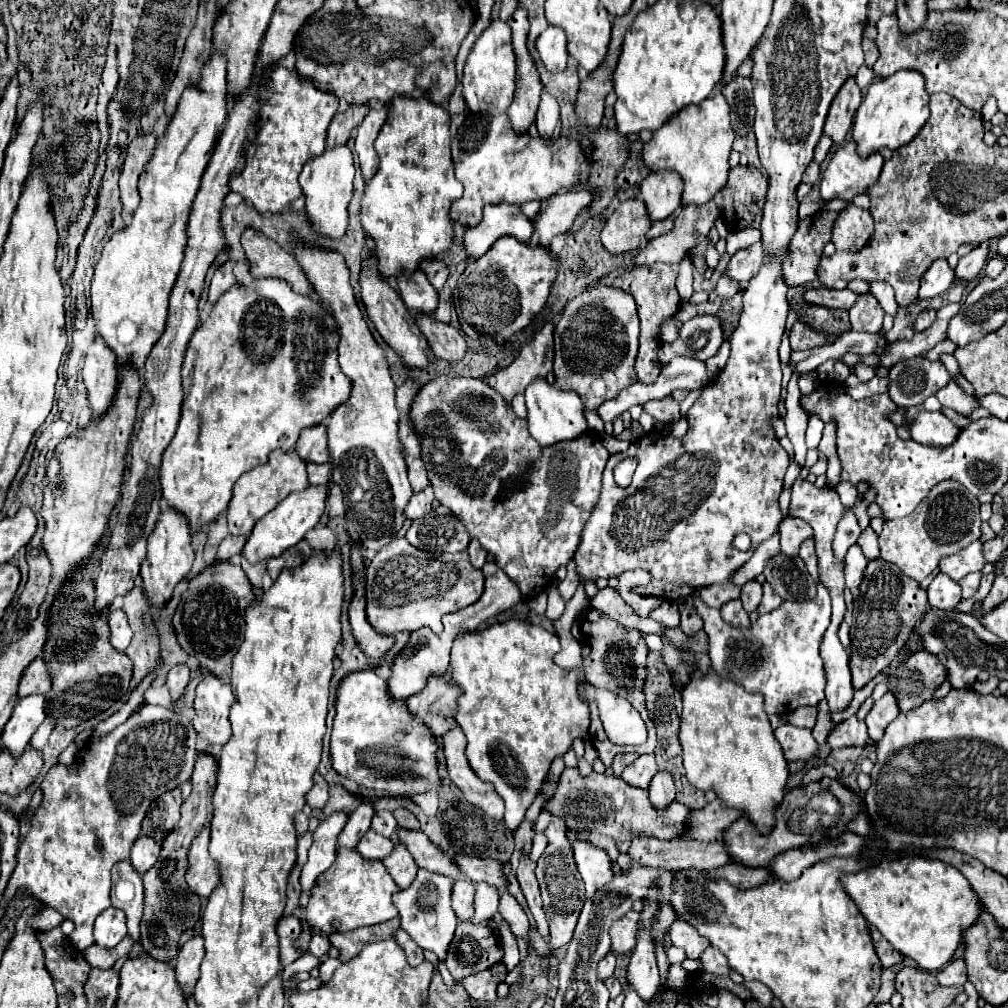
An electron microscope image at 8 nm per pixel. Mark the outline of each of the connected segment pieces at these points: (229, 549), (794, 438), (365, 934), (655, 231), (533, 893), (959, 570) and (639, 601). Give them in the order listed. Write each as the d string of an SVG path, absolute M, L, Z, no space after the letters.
M227 535L223 539L223 543L219 545L219 551L215 555L217 561L225 561L225 559L231 559L235 555L239 555L243 551L243 545L247 543L247 537L245 535Z
M797 371L793 373L789 385L787 385L787 415L785 415L785 427L787 427L787 437L791 439L793 447L795 447L795 461L799 465L805 463L805 453L807 453L807 445L805 445L805 429L807 429L807 411L801 407L801 393L797 387L799 375Z
M395 917L395 919L383 921L379 925L355 929L351 933L333 933L333 935L329 935L329 943L339 951L339 959L345 963L345 961L353 959L365 945L383 941L383 939L391 939L397 929L399 929L399 919Z
M671 217L665 219L665 221L657 221L657 223L653 223L651 229L647 231L647 241L655 239L655 237L659 237L659 235L663 235L663 233L667 233L671 227L673 227L673 219L671 219Z
M525 855L521 861L519 861L519 867L517 867L517 873L515 873L519 885L521 885L521 891L527 899L527 905L529 905L529 911L531 915L535 917L537 925L539 925L539 933L545 937L545 941L549 941L549 933L547 933L547 919L545 919L545 913L543 913L543 907L541 907L541 895L539 895L539 883L537 883L537 877L535 877L535 861L531 861L529 855Z
M973 541L967 549L961 549L959 553L943 557L943 561L939 561L939 571L949 575L953 581L959 581L971 571L981 571L985 563L987 561L983 557L983 543Z
M623 591L621 597L623 597L623 599L633 607L633 611L639 613L641 617L647 617L653 609L657 609L657 607L663 603L663 599L659 599L659 597L641 597L641 595L635 595L635 593L631 593L631 591Z

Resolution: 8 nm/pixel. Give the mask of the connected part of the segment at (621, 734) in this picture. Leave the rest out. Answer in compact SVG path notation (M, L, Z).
M585 683L585 697L587 701L597 701L599 715L605 727L605 733L611 743L615 745L643 745L647 741L645 721L627 703L627 699L613 695L607 689L595 689Z

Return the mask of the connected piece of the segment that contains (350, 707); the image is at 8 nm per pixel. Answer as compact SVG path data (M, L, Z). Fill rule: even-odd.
M357 671L347 675L339 685L335 707L337 715L331 733L331 757L333 757L333 769L341 777L353 779L359 787L383 791L395 797L423 795L429 791L437 791L441 787L441 777L437 771L437 755L435 755L437 751L435 735L431 733L431 729L427 729L425 721L419 721L419 717L409 713L405 701L395 701L389 695L387 683L381 677L377 677L373 671ZM371 747L379 747L381 753L369 753ZM391 749L397 749L397 757L391 755Z

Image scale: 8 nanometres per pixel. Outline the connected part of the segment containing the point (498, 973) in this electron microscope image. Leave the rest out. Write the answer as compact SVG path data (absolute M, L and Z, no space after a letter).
M497 963L495 967L487 969L487 971L479 971L473 973L469 977L465 977L465 991L469 995L469 999L483 1003L483 1001L495 1001L497 999L497 985L505 981L505 965Z

